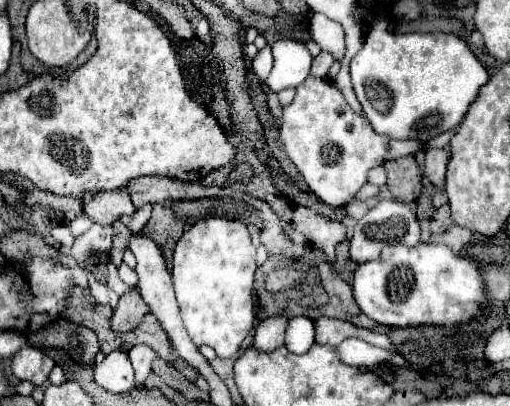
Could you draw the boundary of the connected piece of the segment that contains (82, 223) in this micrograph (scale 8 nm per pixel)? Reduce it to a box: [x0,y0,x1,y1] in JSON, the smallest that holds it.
[68,209,94,235]

